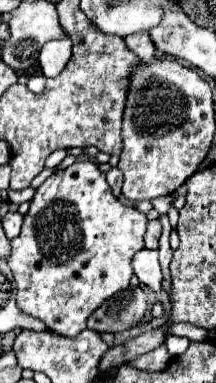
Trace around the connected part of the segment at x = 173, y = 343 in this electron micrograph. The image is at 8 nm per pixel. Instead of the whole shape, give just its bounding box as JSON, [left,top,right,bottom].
[166,336,188,356]

